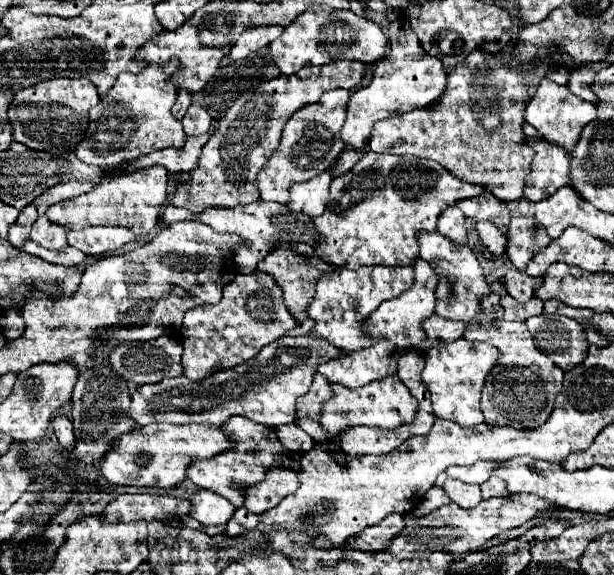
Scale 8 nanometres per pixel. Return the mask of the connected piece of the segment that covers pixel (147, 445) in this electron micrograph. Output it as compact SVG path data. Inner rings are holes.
M151 424L137 428L129 434L123 434L121 440L115 442L115 448L109 450L101 460L101 474L113 486L157 486L157 488L171 488L181 484L187 478L187 466L195 460L207 460L221 452L233 448L233 440L229 438L223 424Z

